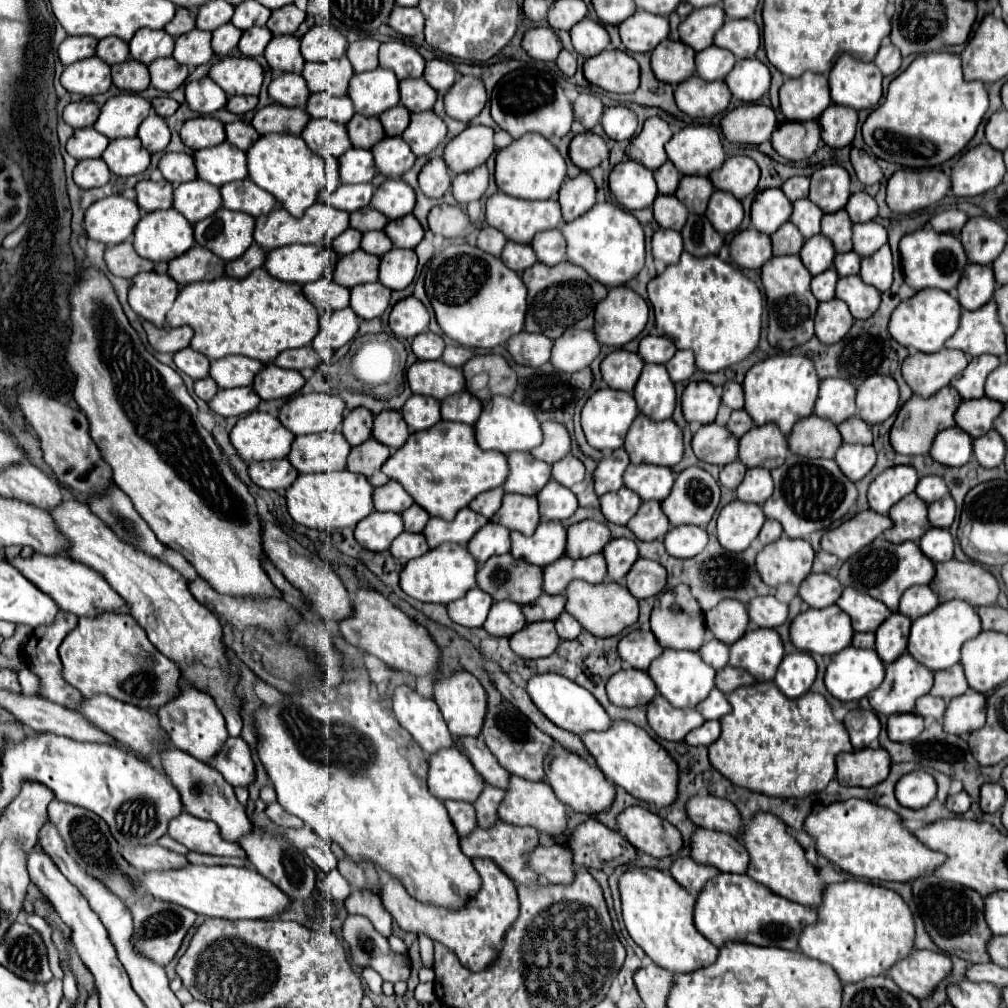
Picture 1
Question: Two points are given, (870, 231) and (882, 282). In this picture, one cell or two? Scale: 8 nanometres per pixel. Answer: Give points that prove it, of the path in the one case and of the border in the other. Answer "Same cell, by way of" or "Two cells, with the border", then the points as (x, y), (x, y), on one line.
Two cells, with the border (862, 259), (866, 258), (867, 256), (871, 256), (871, 254), (875, 254), (875, 252), (878, 252), (881, 249), (881, 246), (884, 246), (888, 243)

